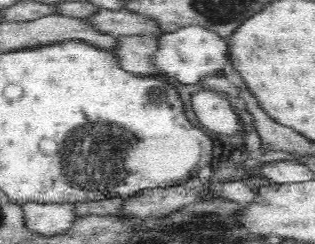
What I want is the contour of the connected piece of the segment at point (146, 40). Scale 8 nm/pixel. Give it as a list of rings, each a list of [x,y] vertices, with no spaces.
[[[155,34],[153,35],[129,35],[124,37],[117,37],[119,43],[117,47],[109,49],[117,56],[120,57],[121,68],[125,68],[129,73],[134,73],[141,76],[155,76],[161,75],[155,64],[151,61],[151,55],[159,49],[159,38]]]

